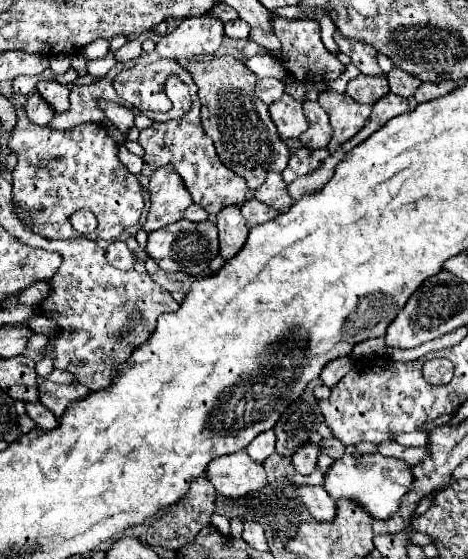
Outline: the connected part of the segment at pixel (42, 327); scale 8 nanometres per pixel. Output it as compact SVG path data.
M34 316L34 318L30 318L28 326L36 334L46 334L46 336L54 336L54 332L58 332L58 328L54 328L54 320L46 320L46 316Z

